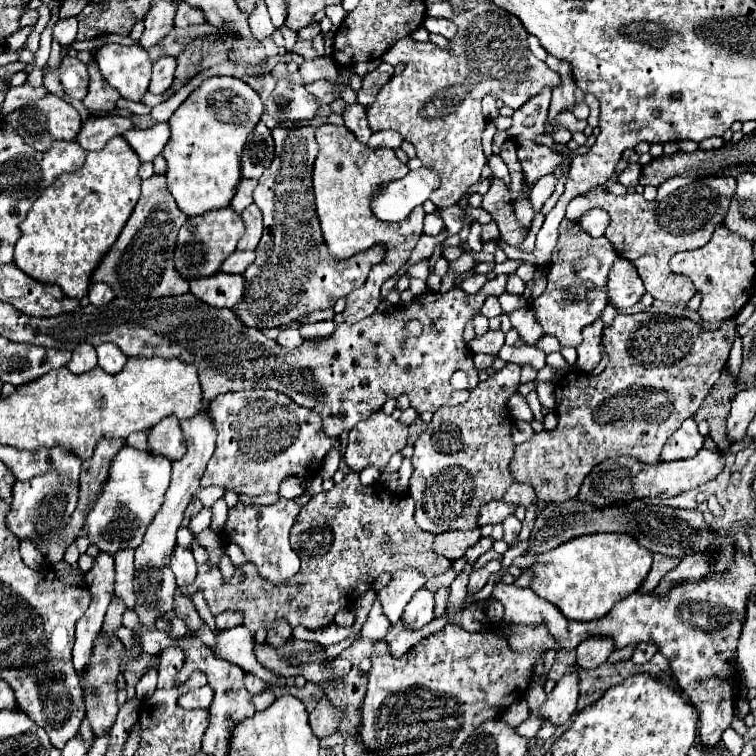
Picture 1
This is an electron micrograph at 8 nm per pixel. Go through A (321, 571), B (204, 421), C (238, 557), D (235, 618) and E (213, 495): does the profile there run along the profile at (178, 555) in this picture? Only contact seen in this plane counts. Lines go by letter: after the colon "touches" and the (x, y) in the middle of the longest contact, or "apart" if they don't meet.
A: touches (193, 581)
B: touches (169, 565)
C: apart
D: apart
E: apart

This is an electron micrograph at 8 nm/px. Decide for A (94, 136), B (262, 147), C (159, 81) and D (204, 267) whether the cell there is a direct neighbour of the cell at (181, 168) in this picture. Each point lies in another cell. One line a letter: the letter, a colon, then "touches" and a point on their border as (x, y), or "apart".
A: apart
B: touches (243, 148)
C: apart
D: touches (209, 210)

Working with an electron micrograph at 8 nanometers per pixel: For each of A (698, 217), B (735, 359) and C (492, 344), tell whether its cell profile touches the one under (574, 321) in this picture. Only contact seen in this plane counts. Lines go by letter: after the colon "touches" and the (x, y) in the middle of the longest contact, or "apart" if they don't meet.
A: touches (611, 244)
B: apart
C: apart

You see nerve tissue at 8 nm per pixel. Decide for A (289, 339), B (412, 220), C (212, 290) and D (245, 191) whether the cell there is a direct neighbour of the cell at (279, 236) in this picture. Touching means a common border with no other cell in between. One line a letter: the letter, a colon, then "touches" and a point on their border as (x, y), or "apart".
A: touches (286, 326)
B: touches (323, 233)
C: touches (242, 292)
D: touches (253, 191)

